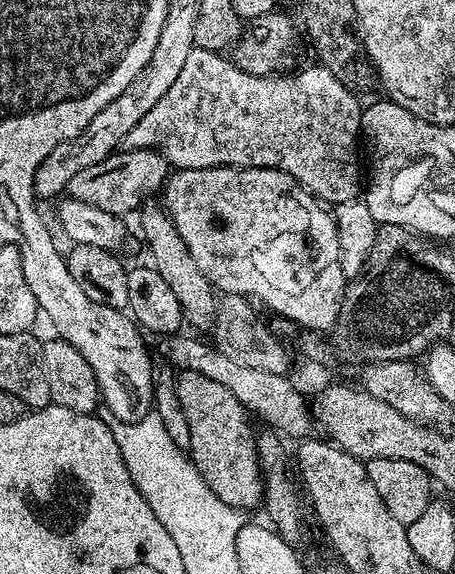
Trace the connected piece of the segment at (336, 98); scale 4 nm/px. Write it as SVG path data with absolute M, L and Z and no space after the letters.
M195 46L188 53L187 62L184 63L184 66L186 66L186 69L198 69L198 73L194 73L194 85L198 85L198 103L195 104L198 113L193 113L194 125L186 125L186 133L182 133L182 137L174 137L174 141L154 141L154 148L158 149L162 155L170 153L168 157L174 157L172 167L175 170L188 170L188 165L194 165L194 170L196 170L196 165L198 165L198 170L200 170L200 165L204 166L205 169L214 169L216 166L230 166L230 161L232 161L232 167L234 167L234 161L236 161L236 168L282 170L292 175L293 178L296 178L310 193L328 205L357 200L362 191L360 165L358 163L358 141L360 145L363 106L362 103L359 103L361 101L359 96L344 87L332 75L332 71L328 71L327 68L319 65L312 65L312 67L300 72L298 75L292 75L290 77L281 78L282 76L280 75L266 77L248 75L247 72L240 71L234 65L233 60L224 58L225 56L223 54L210 52L198 46Z

